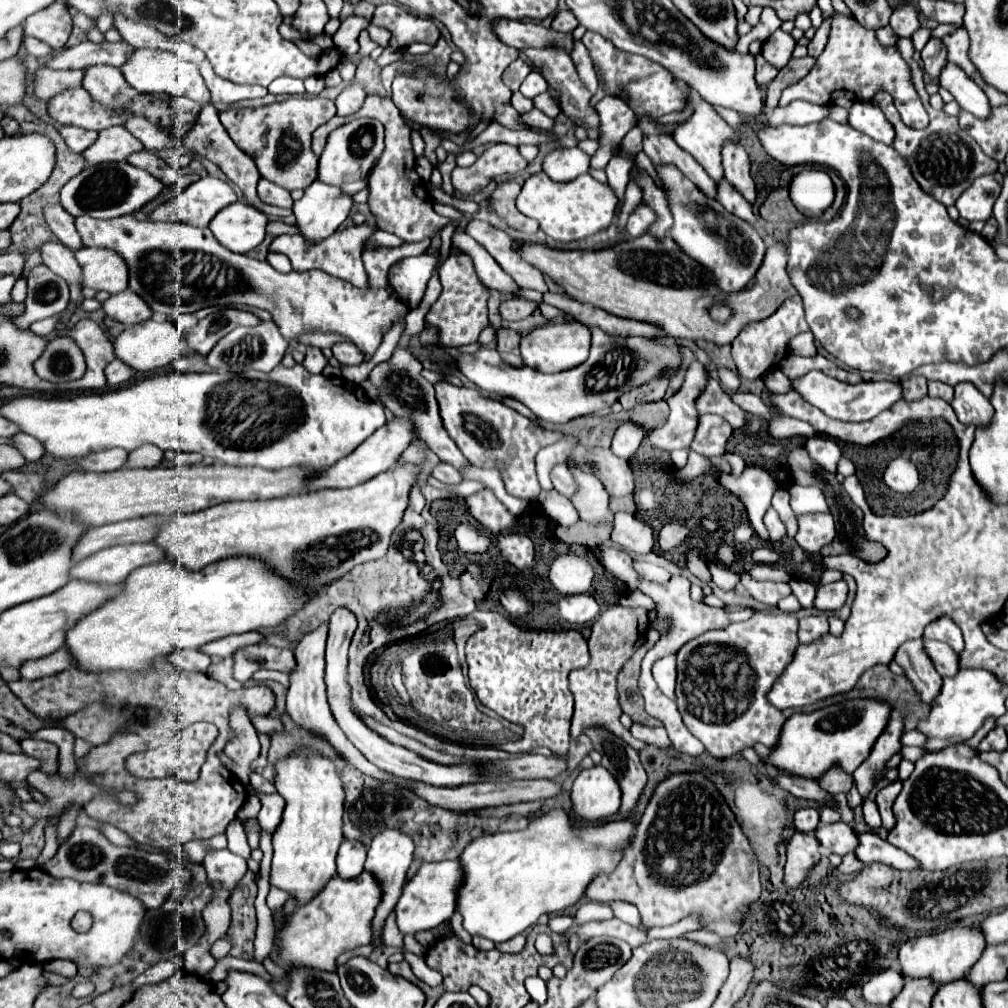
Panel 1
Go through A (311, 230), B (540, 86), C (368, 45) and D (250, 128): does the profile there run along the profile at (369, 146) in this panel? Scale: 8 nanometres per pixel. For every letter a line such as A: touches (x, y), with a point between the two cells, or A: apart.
A: touches (335, 184)
B: apart
C: apart
D: touches (317, 167)

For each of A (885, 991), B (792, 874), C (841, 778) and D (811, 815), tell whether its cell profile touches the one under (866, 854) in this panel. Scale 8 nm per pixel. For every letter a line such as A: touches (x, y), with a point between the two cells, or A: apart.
A: apart
B: apart
C: apart
D: apart

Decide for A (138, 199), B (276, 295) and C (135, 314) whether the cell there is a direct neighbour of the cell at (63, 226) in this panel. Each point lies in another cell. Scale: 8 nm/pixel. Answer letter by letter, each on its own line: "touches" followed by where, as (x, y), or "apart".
A: touches (67, 210)
B: touches (78, 231)
C: apart

